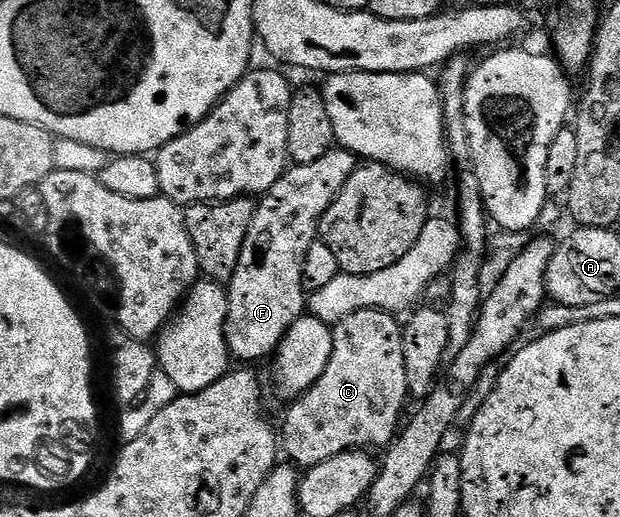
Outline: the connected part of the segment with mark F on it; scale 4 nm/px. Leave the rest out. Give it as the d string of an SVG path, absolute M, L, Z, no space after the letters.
M338 146L332 147L330 150L324 151L321 158L317 158L317 162L305 162L304 164L291 164L281 178L277 178L277 182L273 182L273 186L258 201L255 213L253 214L253 222L247 231L245 238L245 246L241 246L241 258L237 258L237 270L233 274L230 284L226 285L227 303L225 305L225 315L222 317L224 340L227 343L227 349L230 355L239 362L251 362L247 360L263 360L274 357L279 343L285 338L285 334L293 326L293 322L297 322L299 317L305 312L305 293L303 291L303 267L305 266L305 254L309 254L309 246L313 246L313 242L319 239L319 223L325 214L325 210L329 210L329 206L333 206L333 202L337 198L337 194L341 194L341 186L345 186L345 182L349 182L349 178L355 172L357 167L357 158L347 149Z

